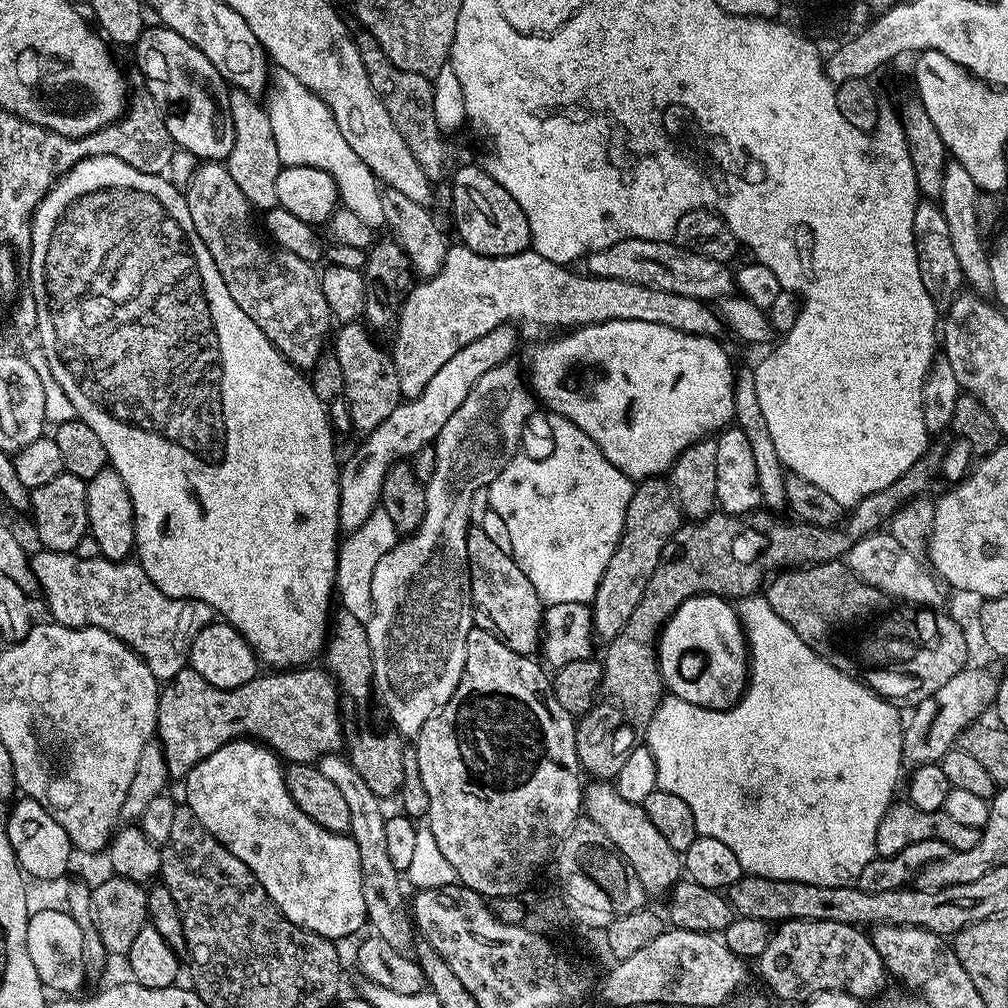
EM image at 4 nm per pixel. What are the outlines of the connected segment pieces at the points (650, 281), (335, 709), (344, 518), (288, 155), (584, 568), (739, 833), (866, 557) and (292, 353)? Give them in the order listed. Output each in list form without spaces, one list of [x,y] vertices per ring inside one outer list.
[[[630,238],[614,242],[614,246],[606,246],[597,252],[588,253],[586,263],[586,272],[590,276],[634,282],[705,302],[719,302],[737,291],[733,269],[725,261],[688,252],[679,244],[667,240]]]
[[[187,666],[174,674],[174,678],[161,687],[156,719],[156,736],[166,754],[169,777],[187,777],[190,769],[198,766],[202,758],[210,758],[214,750],[241,738],[251,738],[293,764],[311,764],[332,752],[339,753],[346,740],[345,729],[340,729],[342,693],[335,679],[327,671],[316,667],[272,670],[267,673],[269,676],[257,674],[250,682],[233,688],[210,686],[202,674]]]
[[[503,324],[490,334],[470,342],[470,346],[462,346],[462,350],[458,350],[458,354],[454,354],[454,358],[450,358],[450,362],[446,362],[446,366],[442,366],[434,378],[430,378],[422,394],[405,399],[394,410],[394,414],[382,422],[382,426],[361,439],[364,441],[356,456],[343,461],[340,469],[340,527],[345,533],[358,530],[358,526],[362,526],[362,522],[366,522],[366,518],[376,511],[384,479],[393,464],[410,458],[422,450],[422,446],[432,444],[442,426],[446,426],[447,420],[454,415],[454,410],[466,402],[466,394],[470,394],[474,382],[478,382],[486,370],[494,370],[494,366],[507,364],[513,359],[512,351],[516,348],[514,329],[512,324]]]
[[[277,71],[270,80],[270,95],[266,100],[266,107],[270,126],[274,126],[274,142],[278,142],[281,165],[324,170],[337,184],[337,194],[342,207],[354,210],[354,214],[358,214],[358,218],[362,218],[366,226],[374,230],[383,229],[385,222],[382,214],[382,185],[370,170],[370,166],[366,166],[366,162],[362,162],[362,158],[358,158],[358,154],[350,150],[326,102],[322,102],[322,98],[302,86],[302,82],[294,78],[294,74]]]
[[[555,414],[547,418],[548,428],[552,431],[552,453],[541,460],[523,454],[513,456],[502,474],[488,485],[488,506],[498,514],[498,518],[502,518],[502,522],[506,522],[512,561],[519,566],[522,574],[526,574],[526,578],[530,578],[530,586],[538,590],[545,605],[558,602],[588,604],[595,597],[597,579],[606,570],[623,532],[630,481],[604,457],[590,437],[574,426],[574,422]]]
[[[759,595],[743,597],[738,604],[738,615],[748,645],[748,687],[745,688],[740,701],[732,708],[694,706],[671,694],[661,699],[660,707],[652,715],[646,729],[646,746],[654,758],[656,767],[656,787],[682,798],[682,802],[686,802],[686,806],[690,806],[694,813],[697,833],[706,838],[718,838],[718,842],[730,846],[747,875],[810,882],[814,886],[846,888],[855,885],[862,870],[866,870],[866,862],[877,857],[878,822],[882,822],[882,818],[894,803],[892,791],[900,780],[900,768],[902,769],[904,724],[902,716],[900,720],[901,709],[891,700],[876,695],[859,679],[839,672],[834,666],[826,663],[814,649],[802,642],[802,638],[798,638],[798,634],[794,634],[790,626],[786,626],[786,622],[782,622],[782,618],[778,618],[778,614],[774,614],[767,602],[762,602]]]
[[[891,531],[872,532],[868,536],[863,536],[858,542],[854,542],[854,546],[848,551],[846,563],[858,580],[882,590],[897,602],[909,606],[936,606],[940,600],[941,585],[933,573],[918,557],[910,554],[910,550],[904,549],[898,543],[898,538],[892,536]]]
[[[201,163],[186,185],[186,195],[190,206],[190,218],[194,218],[194,230],[198,230],[198,238],[206,242],[206,250],[210,250],[214,266],[218,266],[218,274],[222,274],[226,290],[230,290],[230,298],[234,298],[240,309],[250,314],[254,326],[258,326],[258,330],[266,334],[266,338],[285,360],[301,370],[313,369],[320,357],[325,354],[324,343],[327,340],[329,343],[330,333],[334,328],[332,311],[330,306],[326,306],[326,294],[322,294],[320,272],[310,262],[298,258],[298,254],[290,254],[290,250],[279,247],[256,233],[256,224],[252,221],[254,209],[249,204],[246,194],[238,190],[234,178],[230,178],[223,163]]]

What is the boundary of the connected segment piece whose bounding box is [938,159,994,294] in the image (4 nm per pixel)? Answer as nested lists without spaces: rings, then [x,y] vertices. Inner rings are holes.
[[[949,159],[946,170],[942,174],[942,190],[938,203],[942,214],[946,218],[946,226],[950,226],[950,242],[954,245],[954,255],[958,258],[958,266],[962,266],[965,285],[971,286],[977,293],[984,294],[989,291],[994,282],[990,274],[990,252],[984,249],[982,230],[978,226],[976,203],[980,201],[982,193],[970,178],[969,172],[957,160]]]

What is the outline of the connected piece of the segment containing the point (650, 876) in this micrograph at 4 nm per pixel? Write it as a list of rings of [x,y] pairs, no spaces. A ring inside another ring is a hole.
[[[592,782],[582,792],[582,812],[587,819],[593,820],[610,838],[610,842],[619,850],[622,859],[632,867],[638,882],[642,882],[649,897],[671,892],[672,887],[682,878],[682,856],[666,842],[665,836],[654,827],[654,822],[646,814],[643,804],[626,802],[608,782]]]

